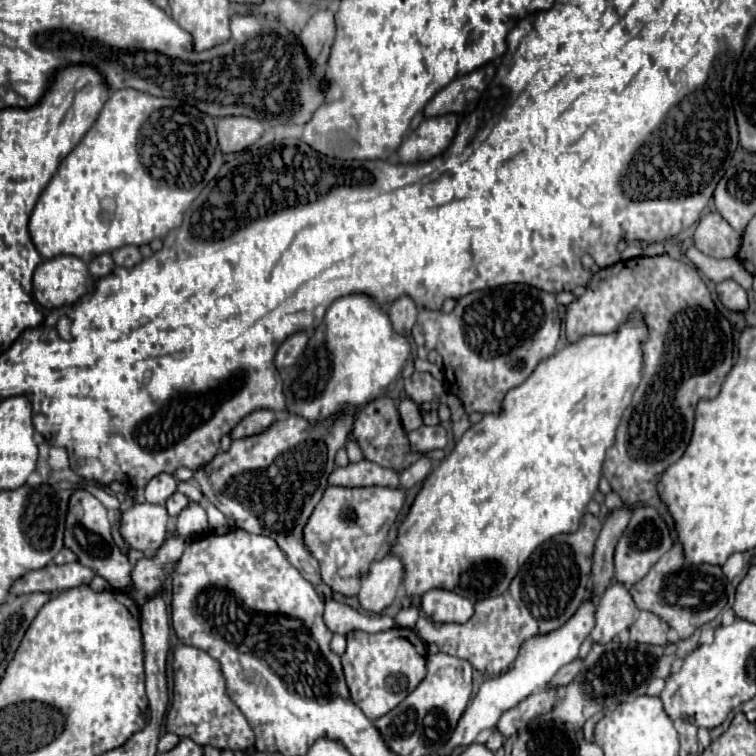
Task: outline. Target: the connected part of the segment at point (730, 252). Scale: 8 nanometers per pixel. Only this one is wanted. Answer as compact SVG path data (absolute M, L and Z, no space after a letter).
M718 212L700 218L694 232L694 246L712 258L736 258L742 234L736 232Z

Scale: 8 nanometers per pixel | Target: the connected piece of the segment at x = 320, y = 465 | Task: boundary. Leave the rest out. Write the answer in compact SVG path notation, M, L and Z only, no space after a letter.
M344 406L342 412L324 420L324 426L314 426L306 418L292 414L286 420L274 422L260 436L234 440L228 452L220 452L210 464L194 472L202 494L216 504L232 528L272 536L288 560L292 560L292 566L314 584L324 600L332 598L332 590L322 582L318 562L302 544L302 528L328 486L334 456L352 432L356 410L356 406Z

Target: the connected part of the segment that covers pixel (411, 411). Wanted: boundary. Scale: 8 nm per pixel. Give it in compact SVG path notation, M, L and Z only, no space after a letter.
M402 400L400 402L400 420L402 420L402 426L406 432L412 432L416 428L422 426L422 414L420 414L420 408L410 400Z

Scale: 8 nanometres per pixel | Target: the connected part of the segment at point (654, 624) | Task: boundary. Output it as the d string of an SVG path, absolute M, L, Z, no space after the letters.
M640 612L636 622L630 626L630 640L644 644L666 644L670 626L652 612Z

